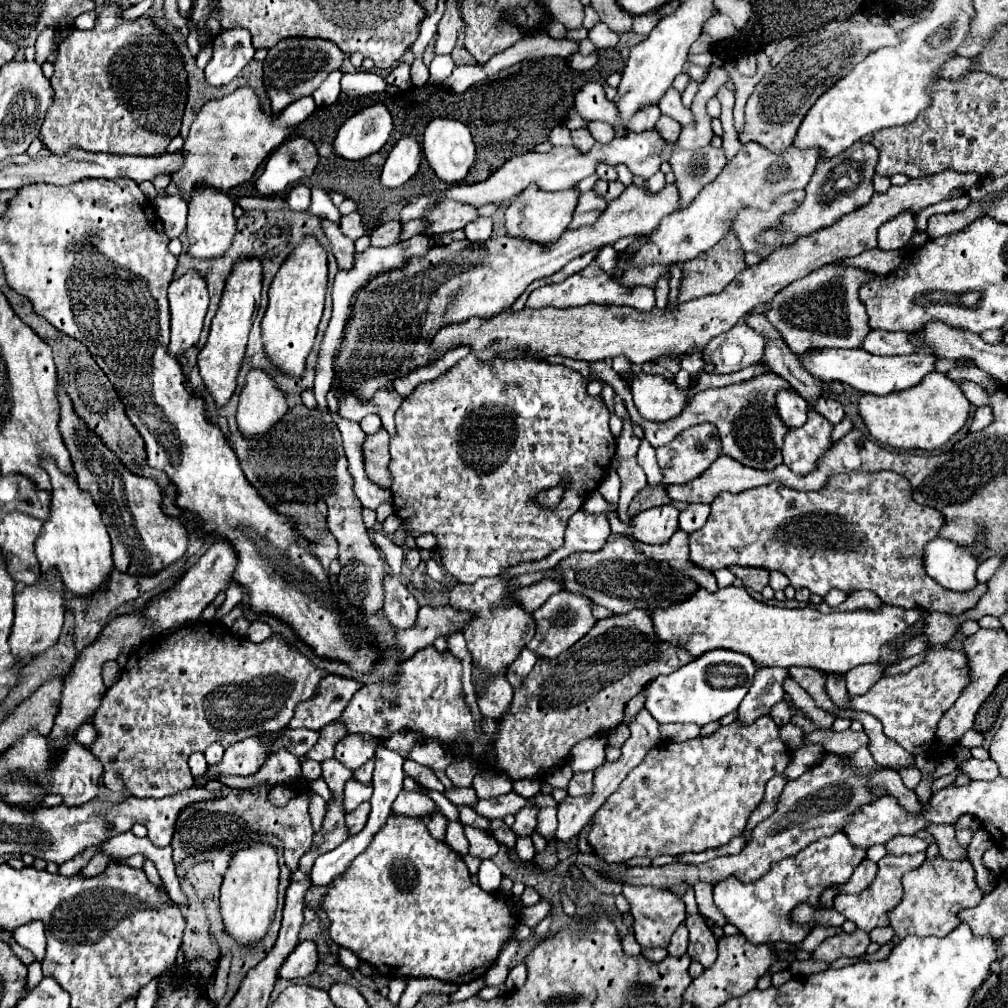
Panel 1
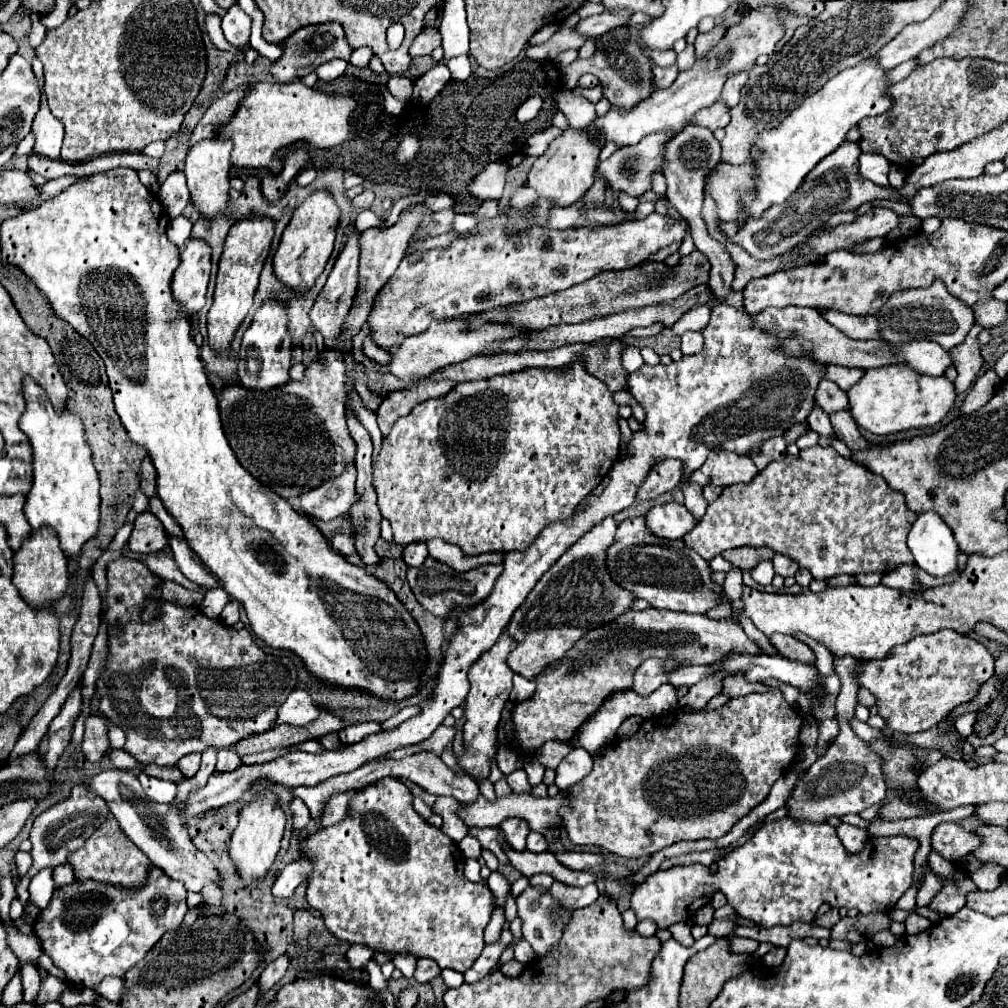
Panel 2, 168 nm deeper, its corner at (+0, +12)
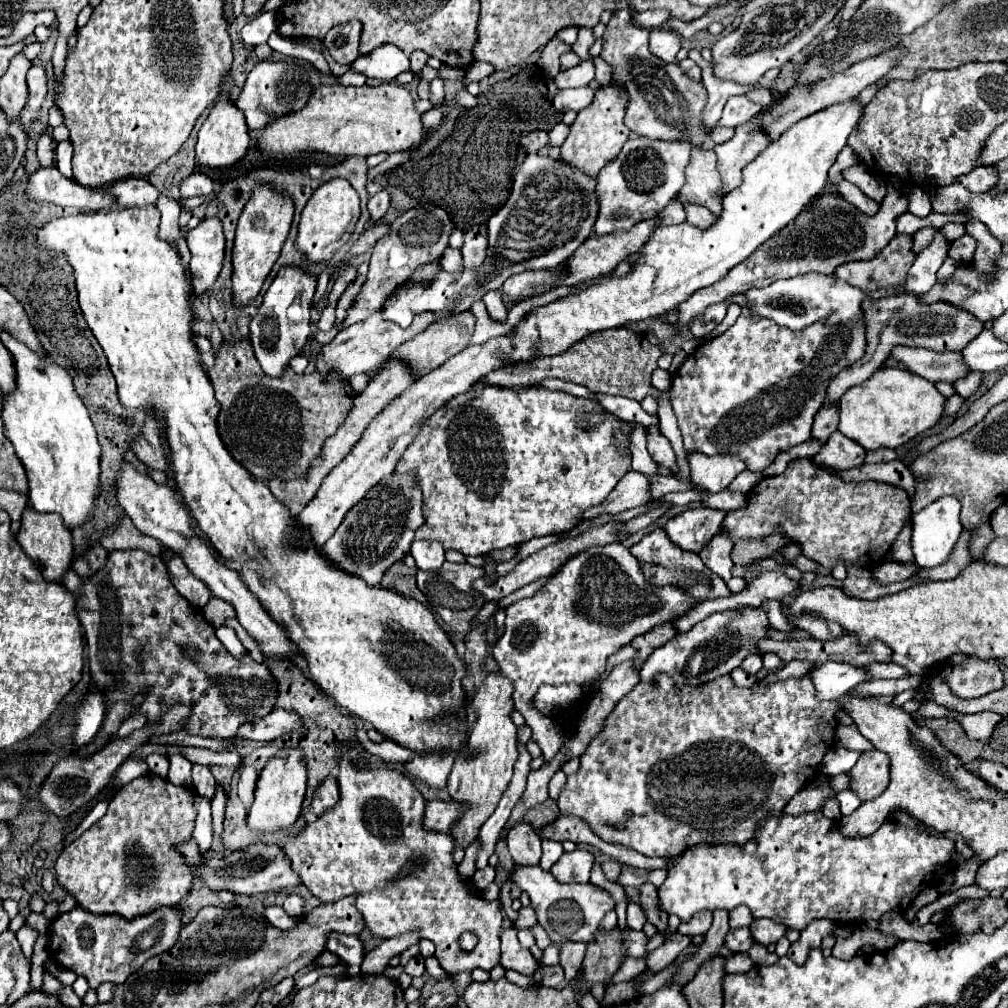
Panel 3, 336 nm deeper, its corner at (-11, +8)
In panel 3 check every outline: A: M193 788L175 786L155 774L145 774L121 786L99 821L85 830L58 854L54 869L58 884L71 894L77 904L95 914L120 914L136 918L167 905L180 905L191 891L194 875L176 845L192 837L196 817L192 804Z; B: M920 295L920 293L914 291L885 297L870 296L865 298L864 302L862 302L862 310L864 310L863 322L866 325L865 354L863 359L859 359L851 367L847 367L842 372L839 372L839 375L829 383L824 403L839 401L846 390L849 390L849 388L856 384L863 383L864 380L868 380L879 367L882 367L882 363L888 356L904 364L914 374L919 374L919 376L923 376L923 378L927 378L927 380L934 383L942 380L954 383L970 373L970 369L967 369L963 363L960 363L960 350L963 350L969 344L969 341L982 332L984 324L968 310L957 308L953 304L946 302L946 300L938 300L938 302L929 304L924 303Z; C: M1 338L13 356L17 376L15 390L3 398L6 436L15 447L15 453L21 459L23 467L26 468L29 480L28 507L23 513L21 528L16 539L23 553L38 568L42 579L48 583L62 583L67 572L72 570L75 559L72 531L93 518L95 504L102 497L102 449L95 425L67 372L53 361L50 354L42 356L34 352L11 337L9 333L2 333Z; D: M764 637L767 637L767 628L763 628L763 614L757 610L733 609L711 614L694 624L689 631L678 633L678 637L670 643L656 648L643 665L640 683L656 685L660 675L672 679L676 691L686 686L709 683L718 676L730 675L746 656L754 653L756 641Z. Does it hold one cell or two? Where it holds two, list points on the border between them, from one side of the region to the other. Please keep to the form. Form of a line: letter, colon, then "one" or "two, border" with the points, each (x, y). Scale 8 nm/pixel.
A: one
B: two, border (959, 351), (932, 351), (924, 347), (897, 344), (890, 350), (890, 355)
C: two, border (28, 507), (39, 512), (54, 512), (71, 531)
D: one

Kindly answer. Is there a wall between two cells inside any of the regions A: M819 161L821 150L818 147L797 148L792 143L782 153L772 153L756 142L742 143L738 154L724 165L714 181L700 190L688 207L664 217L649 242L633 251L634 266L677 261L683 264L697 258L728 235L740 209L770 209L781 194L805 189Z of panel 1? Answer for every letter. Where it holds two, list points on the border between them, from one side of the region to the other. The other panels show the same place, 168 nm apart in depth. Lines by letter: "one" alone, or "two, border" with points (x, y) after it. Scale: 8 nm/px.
A: one

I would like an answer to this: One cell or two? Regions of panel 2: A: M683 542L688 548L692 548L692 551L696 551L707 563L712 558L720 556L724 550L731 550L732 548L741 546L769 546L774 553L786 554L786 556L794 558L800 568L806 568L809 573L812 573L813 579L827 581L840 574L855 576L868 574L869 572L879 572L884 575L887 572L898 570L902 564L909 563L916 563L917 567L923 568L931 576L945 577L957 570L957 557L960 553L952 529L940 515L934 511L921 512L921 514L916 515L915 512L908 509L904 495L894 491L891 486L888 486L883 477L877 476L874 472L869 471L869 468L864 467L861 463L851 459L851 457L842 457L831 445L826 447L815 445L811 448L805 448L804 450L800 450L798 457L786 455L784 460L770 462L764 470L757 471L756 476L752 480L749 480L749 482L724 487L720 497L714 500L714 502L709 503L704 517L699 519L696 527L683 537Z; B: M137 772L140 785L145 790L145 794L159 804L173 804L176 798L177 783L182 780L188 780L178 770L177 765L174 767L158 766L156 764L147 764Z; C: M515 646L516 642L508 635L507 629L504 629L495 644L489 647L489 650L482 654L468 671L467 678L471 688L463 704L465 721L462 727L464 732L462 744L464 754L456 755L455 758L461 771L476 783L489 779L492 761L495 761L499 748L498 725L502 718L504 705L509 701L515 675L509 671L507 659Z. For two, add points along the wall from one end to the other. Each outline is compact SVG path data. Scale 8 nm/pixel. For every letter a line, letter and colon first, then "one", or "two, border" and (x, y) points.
A: two, border (917, 515), (906, 537), (906, 547), (913, 562)
B: two, border (142, 772), (160, 779), (170, 780), (176, 784)
C: one

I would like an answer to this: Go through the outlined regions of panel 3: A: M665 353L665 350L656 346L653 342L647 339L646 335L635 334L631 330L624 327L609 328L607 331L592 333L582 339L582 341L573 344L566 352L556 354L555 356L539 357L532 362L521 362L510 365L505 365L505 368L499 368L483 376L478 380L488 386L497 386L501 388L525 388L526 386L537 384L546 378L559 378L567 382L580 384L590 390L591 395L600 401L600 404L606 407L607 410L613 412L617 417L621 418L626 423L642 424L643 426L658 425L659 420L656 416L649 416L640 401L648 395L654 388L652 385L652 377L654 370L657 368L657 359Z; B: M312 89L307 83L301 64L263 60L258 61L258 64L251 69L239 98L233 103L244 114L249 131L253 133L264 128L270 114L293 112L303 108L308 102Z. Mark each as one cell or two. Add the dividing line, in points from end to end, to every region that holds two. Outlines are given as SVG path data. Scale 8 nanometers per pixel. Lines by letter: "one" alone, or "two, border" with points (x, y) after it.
A: two, border (594, 394), (598, 392), (611, 393), (630, 397), (639, 402)
B: one

